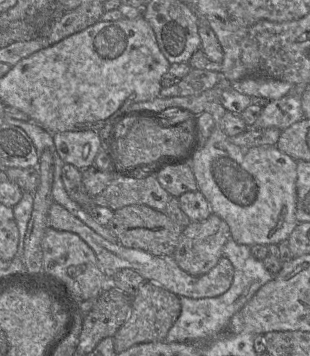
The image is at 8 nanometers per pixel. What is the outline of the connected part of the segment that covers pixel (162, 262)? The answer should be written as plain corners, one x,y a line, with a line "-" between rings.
53,202
49,209
48,227
77,234
93,250
106,277
112,277
121,269
133,269
145,281
161,285
179,297
193,299
220,296
230,288
233,281
234,269
232,263
224,256
207,273
201,276
192,276
178,266
172,255
156,256
145,251
124,247
119,243
109,242
57,202

